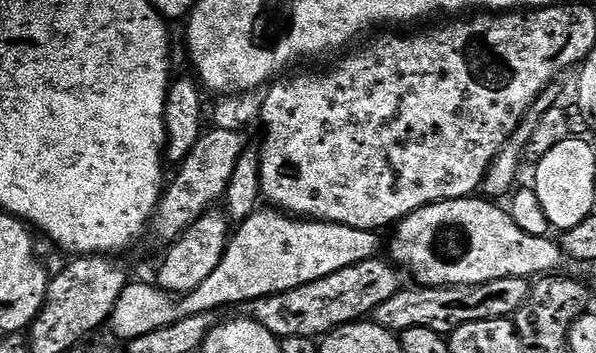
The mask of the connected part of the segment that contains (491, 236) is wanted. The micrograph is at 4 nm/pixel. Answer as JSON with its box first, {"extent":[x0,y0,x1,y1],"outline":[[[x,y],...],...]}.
{"extent":[387,196,563,286],"outline":[[[484,196],[452,198],[446,202],[433,202],[419,208],[398,222],[392,231],[393,239],[387,242],[388,257],[401,270],[411,275],[412,281],[419,286],[478,286],[491,280],[504,278],[527,278],[549,276],[560,262],[563,262],[561,247],[552,237],[527,236],[515,220],[511,220],[508,209],[501,210],[496,201]]]}

